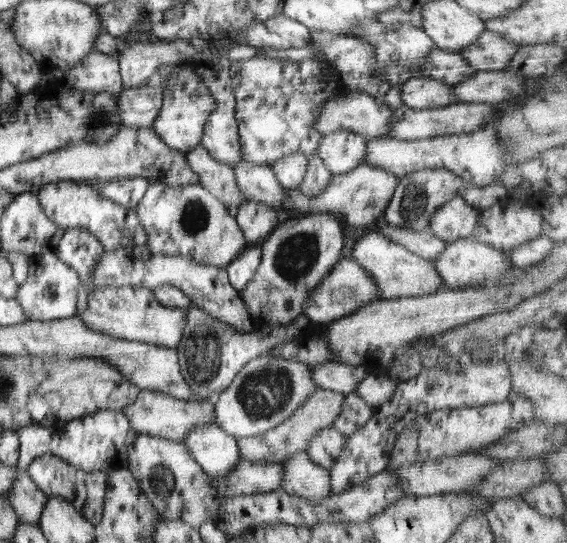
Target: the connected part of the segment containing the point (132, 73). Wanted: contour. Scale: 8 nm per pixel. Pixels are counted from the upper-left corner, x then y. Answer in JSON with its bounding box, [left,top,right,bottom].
[116,37,258,88]

